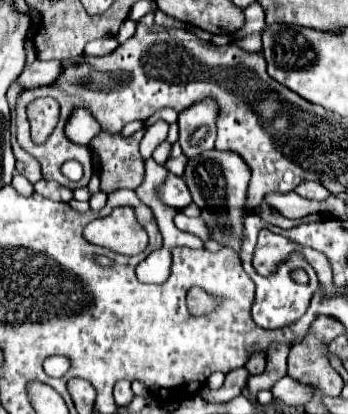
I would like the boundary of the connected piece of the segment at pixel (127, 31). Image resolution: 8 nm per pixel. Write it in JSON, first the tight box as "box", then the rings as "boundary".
{"box":[116,20,136,44],"boundary":[[[126,20],[126,22],[120,26],[120,32],[116,34],[116,40],[122,44],[122,42],[126,42],[128,38],[132,38],[134,32],[136,32],[136,24],[134,24],[132,20]]]}

